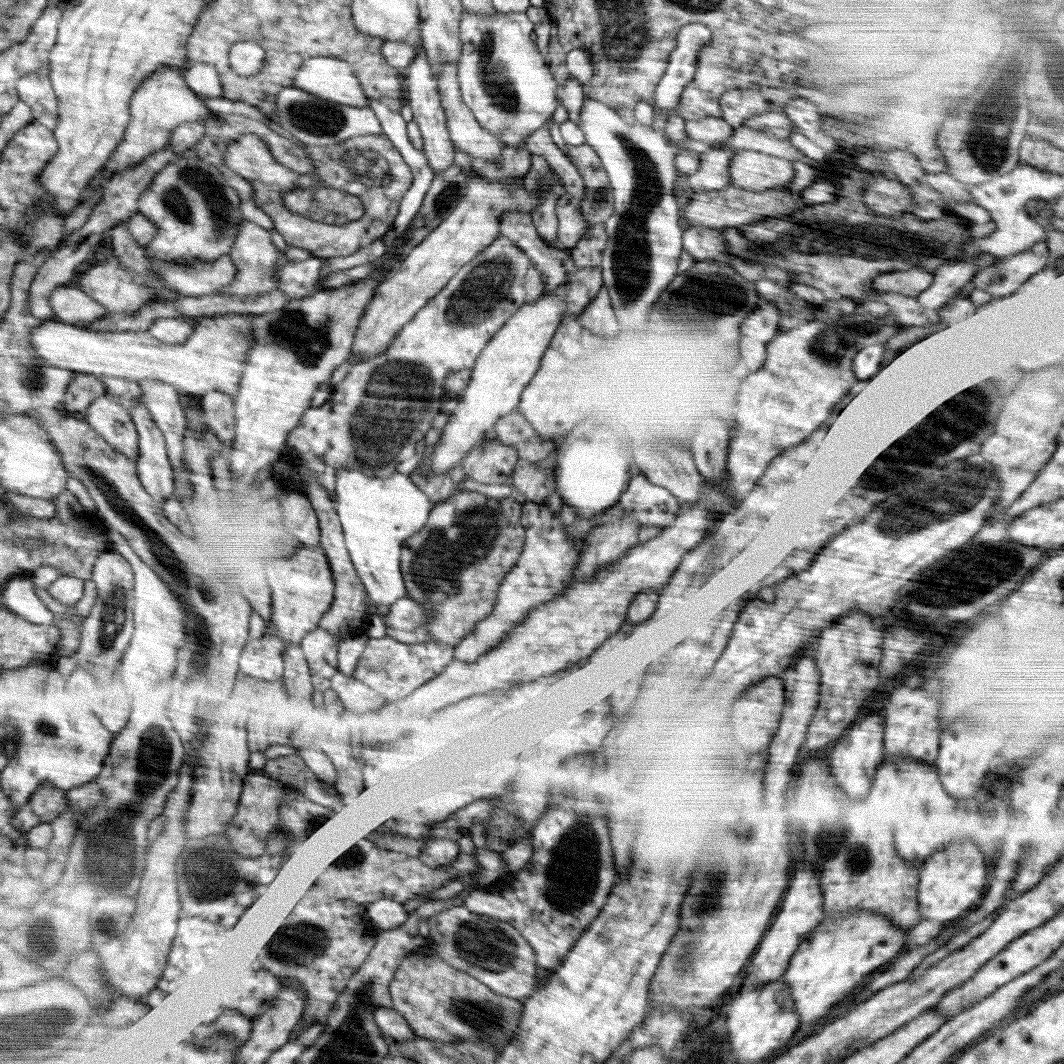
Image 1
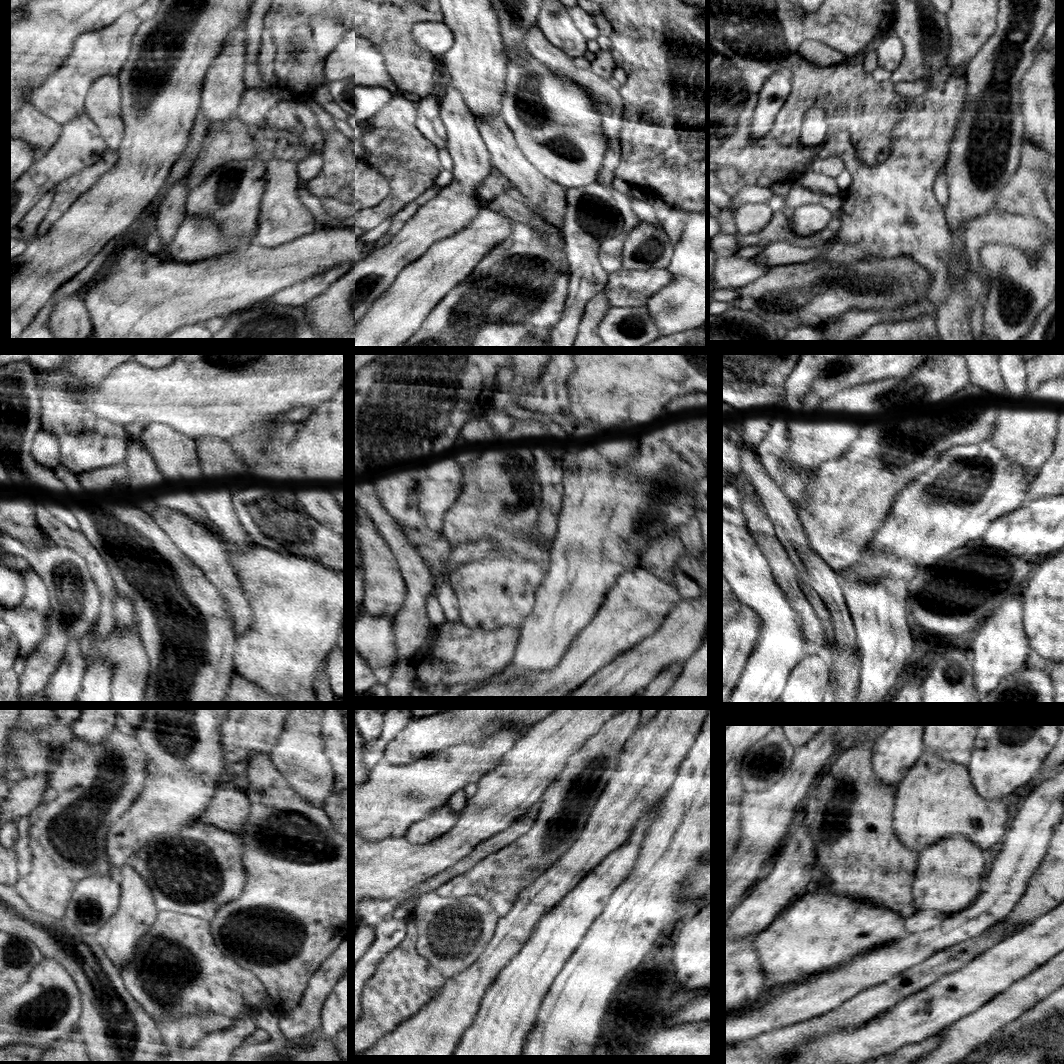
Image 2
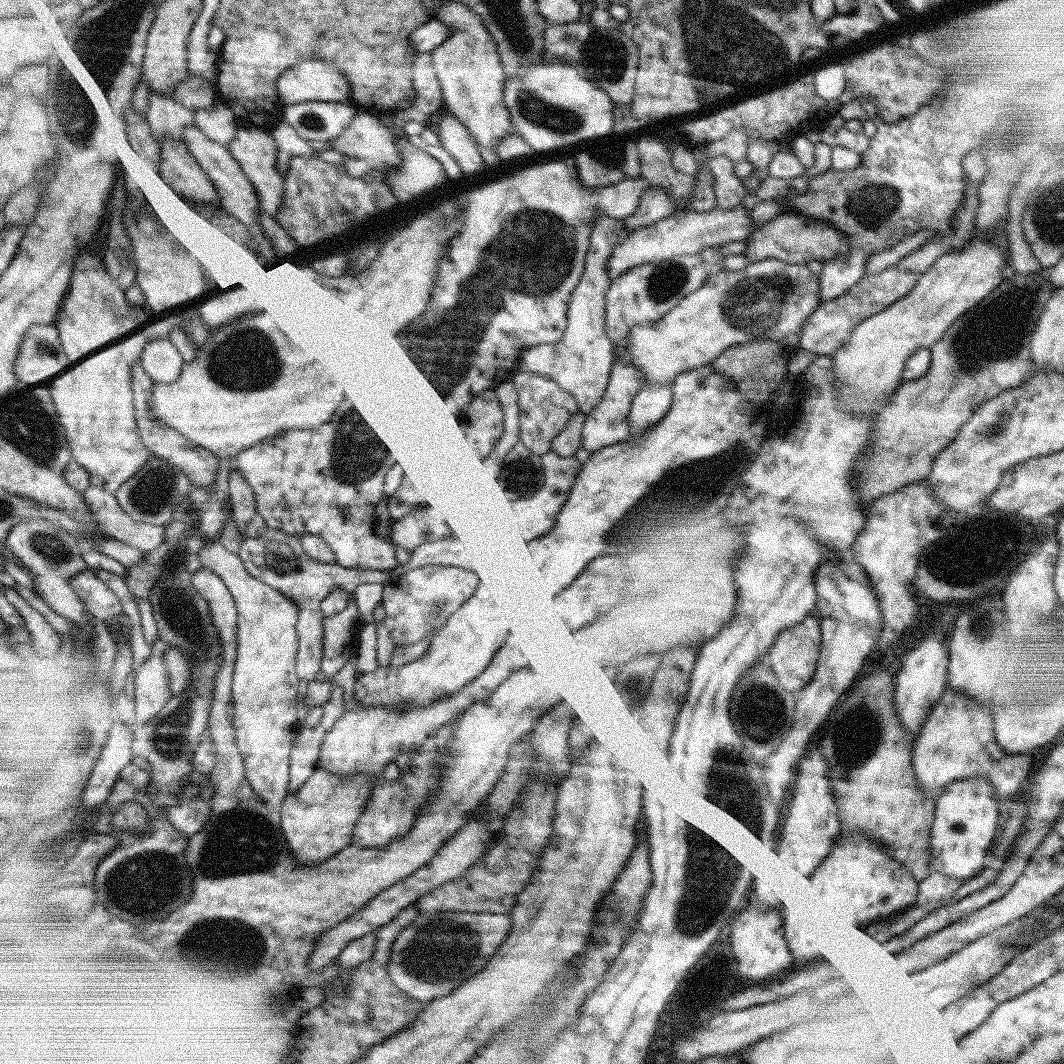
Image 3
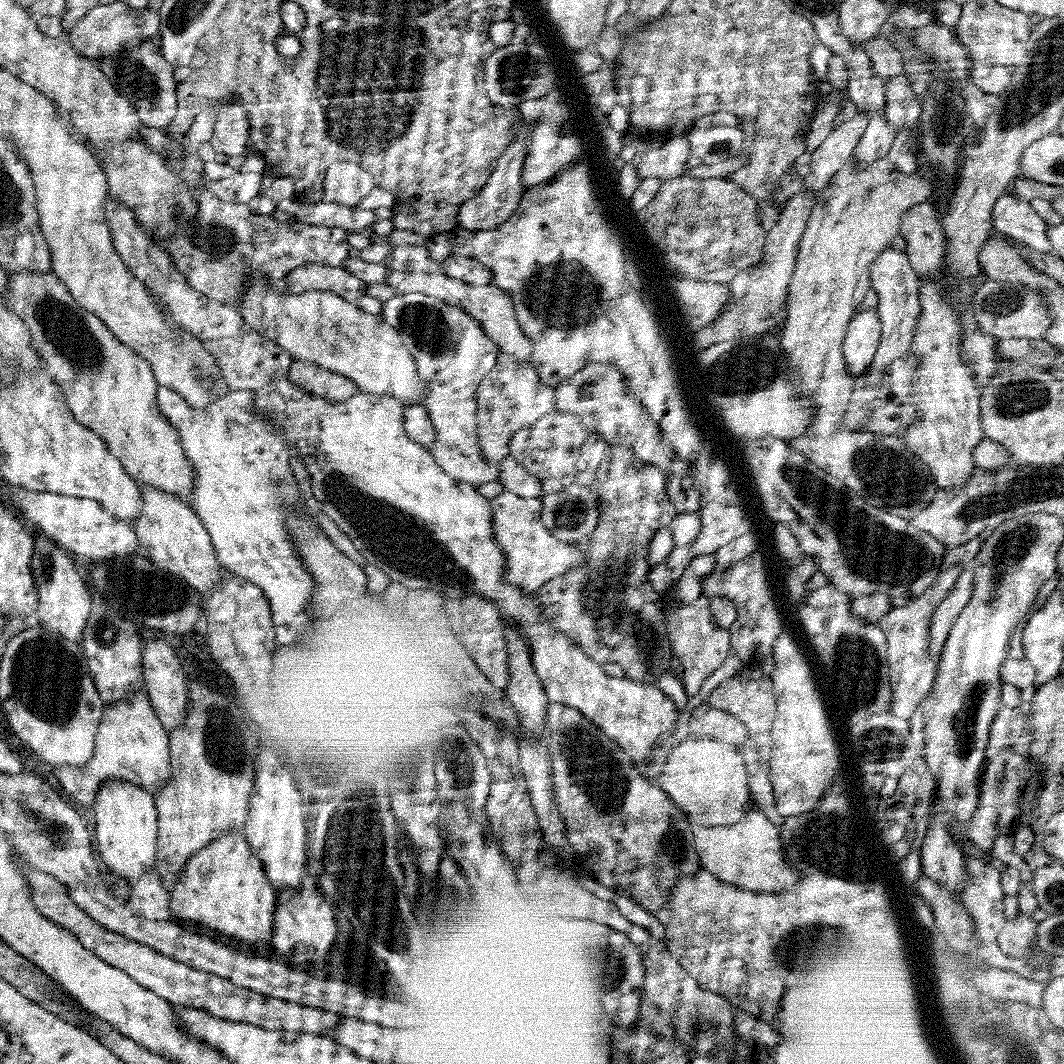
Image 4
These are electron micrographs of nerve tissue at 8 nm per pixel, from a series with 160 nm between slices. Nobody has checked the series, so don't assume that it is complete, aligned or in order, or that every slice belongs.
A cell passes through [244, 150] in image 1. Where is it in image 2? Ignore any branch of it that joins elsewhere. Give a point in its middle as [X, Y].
[393, 144]

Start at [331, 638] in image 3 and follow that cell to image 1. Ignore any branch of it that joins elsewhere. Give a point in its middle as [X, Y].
[321, 649]

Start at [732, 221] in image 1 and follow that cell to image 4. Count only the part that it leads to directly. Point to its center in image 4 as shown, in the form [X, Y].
[490, 309]

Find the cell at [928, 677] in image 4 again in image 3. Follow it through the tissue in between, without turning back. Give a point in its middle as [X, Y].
[153, 692]

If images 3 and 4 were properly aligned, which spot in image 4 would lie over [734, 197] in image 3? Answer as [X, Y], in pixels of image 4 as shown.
[357, 239]

